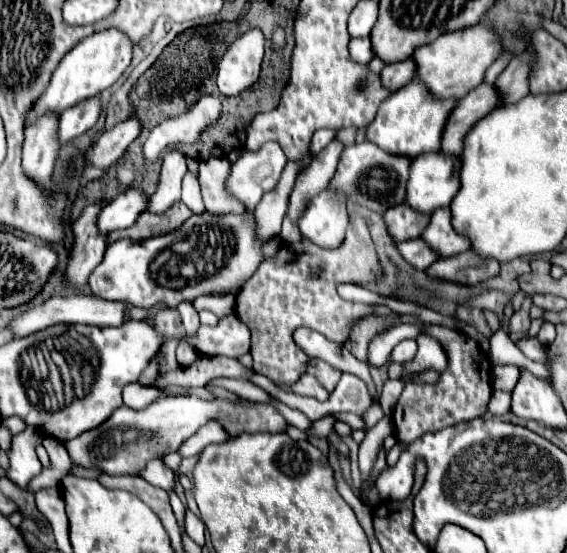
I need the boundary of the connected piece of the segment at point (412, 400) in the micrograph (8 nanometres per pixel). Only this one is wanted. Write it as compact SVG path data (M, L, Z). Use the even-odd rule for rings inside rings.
M401 315L399 321L421 325L421 333L437 339L449 355L449 367L441 373L437 383L411 383L403 389L392 415L394 433L399 443L411 443L429 431L441 431L445 427L483 417L491 399L491 367L479 345L461 331L423 325L413 315Z

